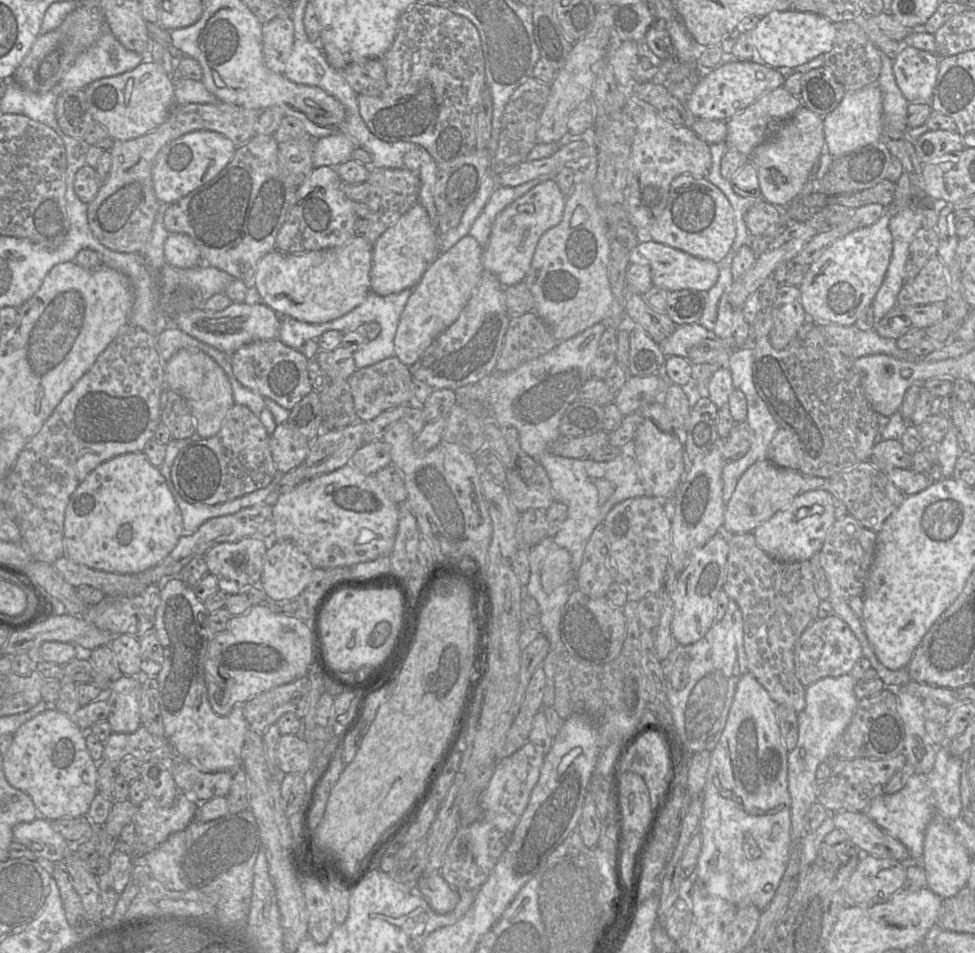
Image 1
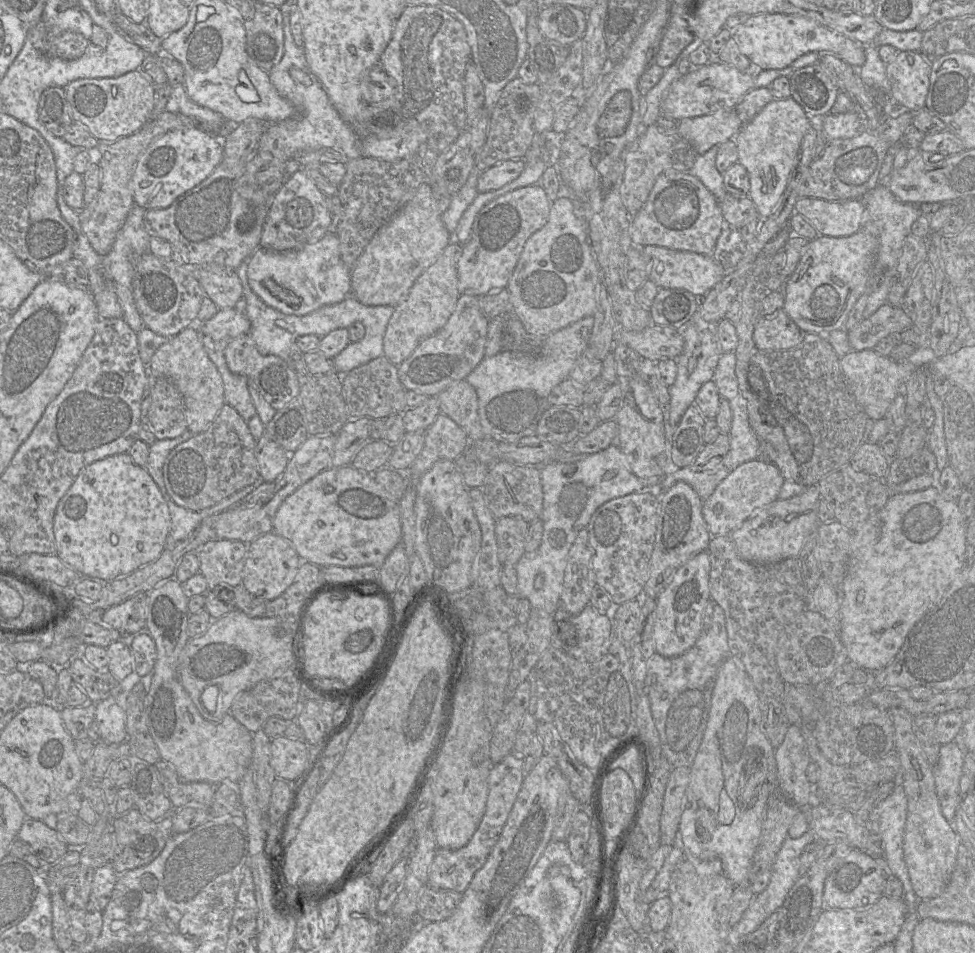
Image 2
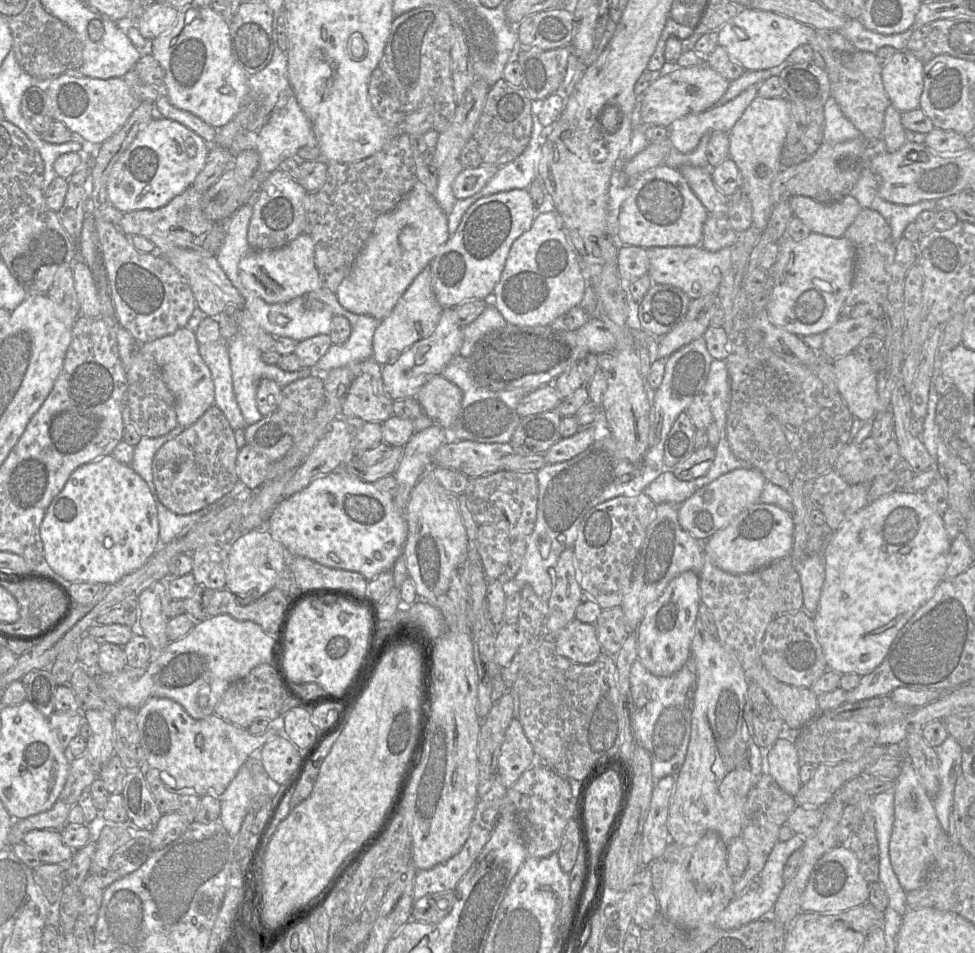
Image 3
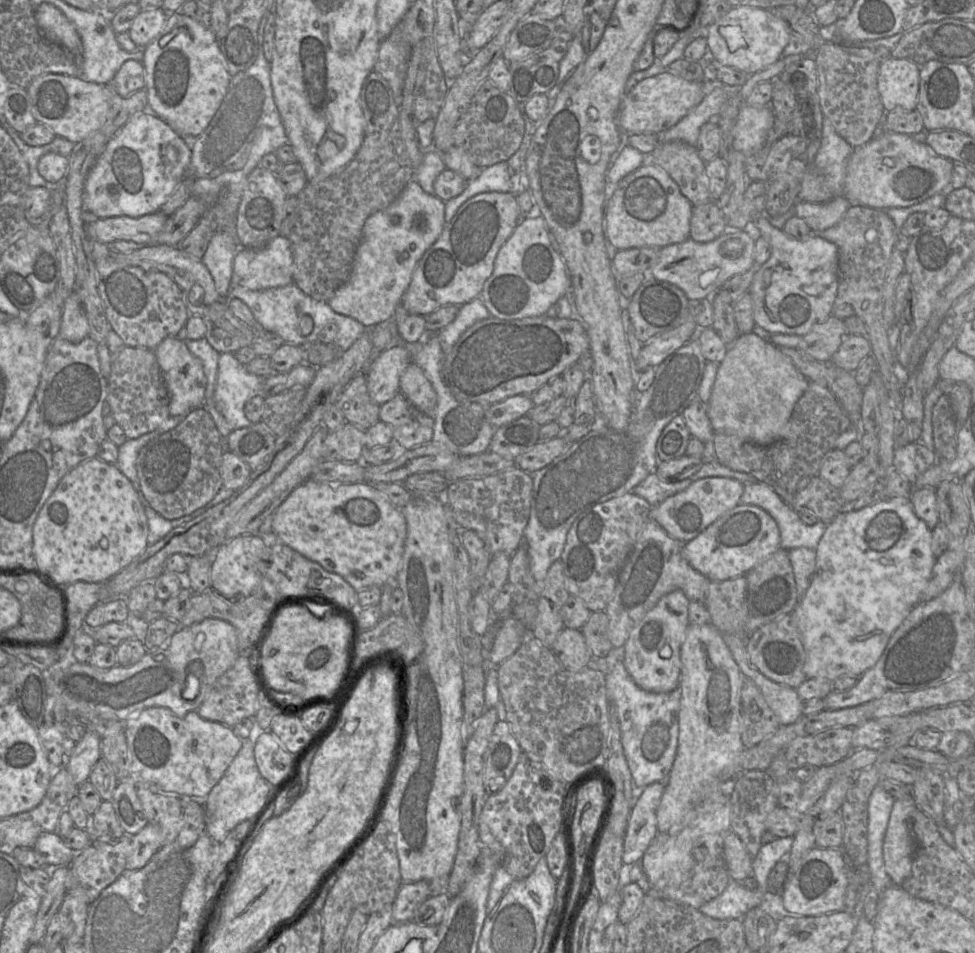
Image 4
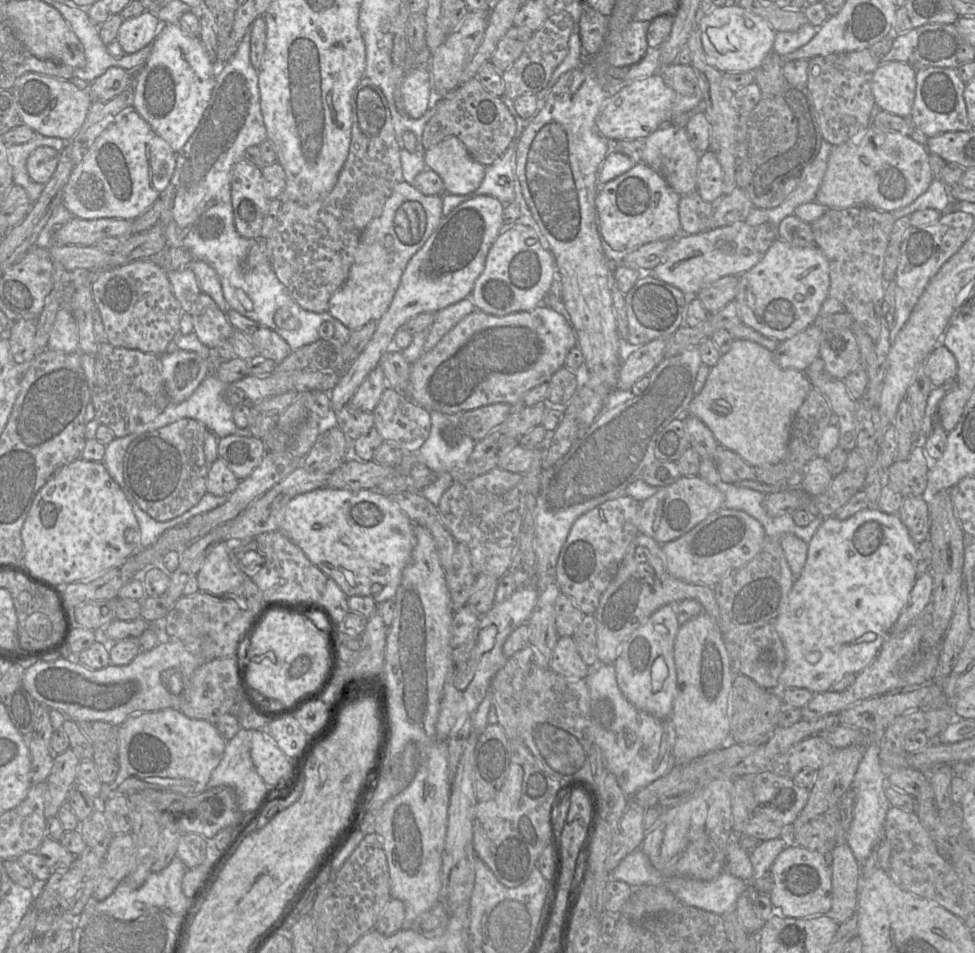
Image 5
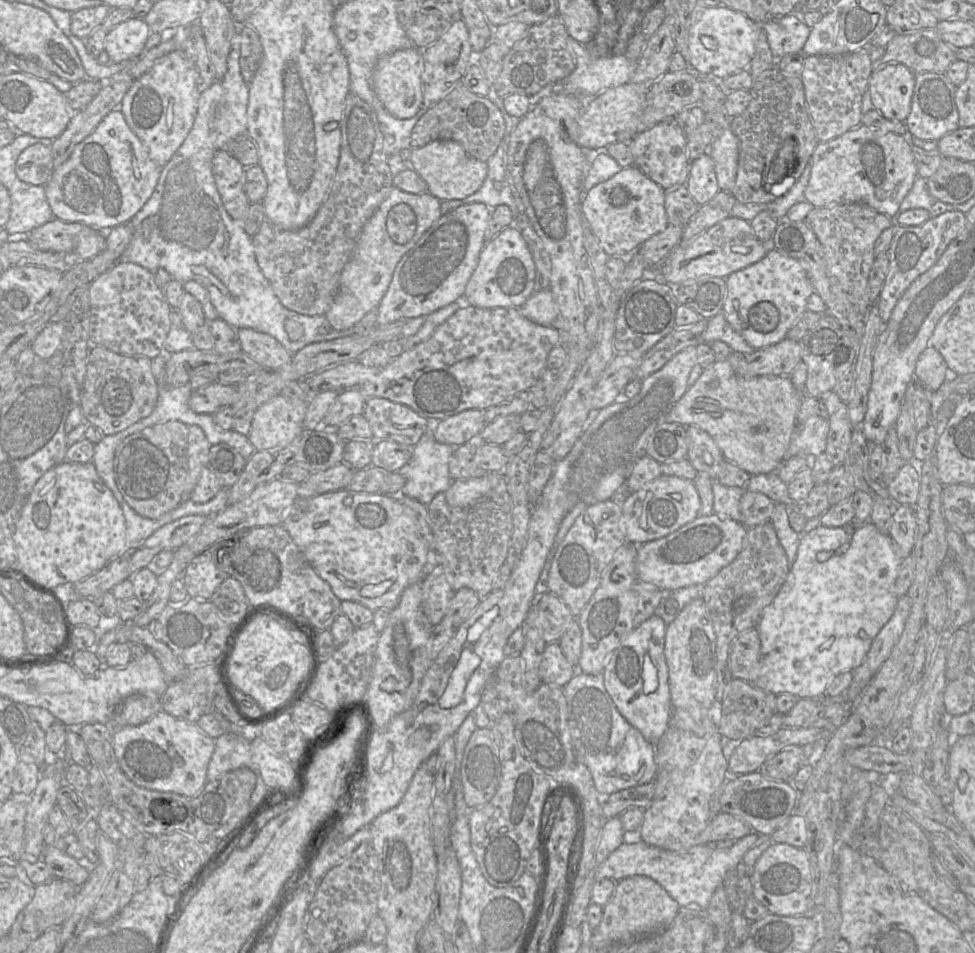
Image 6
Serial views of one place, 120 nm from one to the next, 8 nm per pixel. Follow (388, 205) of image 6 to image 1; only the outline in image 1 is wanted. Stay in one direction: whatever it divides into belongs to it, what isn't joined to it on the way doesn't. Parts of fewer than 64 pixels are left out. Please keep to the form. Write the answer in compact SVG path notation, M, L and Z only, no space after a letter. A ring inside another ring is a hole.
M417 202L374 243L370 271L371 292L387 296L414 288L439 254L439 242L431 220L426 209Z

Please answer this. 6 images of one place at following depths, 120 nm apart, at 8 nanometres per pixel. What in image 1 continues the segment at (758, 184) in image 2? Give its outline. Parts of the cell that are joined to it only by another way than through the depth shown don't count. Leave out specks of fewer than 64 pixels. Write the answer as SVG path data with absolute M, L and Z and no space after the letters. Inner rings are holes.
M802 105L790 119L778 125L773 134L749 156L749 161L757 171L761 197L775 206L786 206L796 198L825 145L823 117Z

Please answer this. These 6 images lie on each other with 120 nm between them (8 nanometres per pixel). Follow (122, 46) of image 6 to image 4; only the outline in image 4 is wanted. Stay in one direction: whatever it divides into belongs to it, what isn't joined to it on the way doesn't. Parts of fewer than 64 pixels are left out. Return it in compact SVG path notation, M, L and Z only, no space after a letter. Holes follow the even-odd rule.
M162 8L141 11L128 31L130 38L138 47L148 46L165 27L167 16Z

